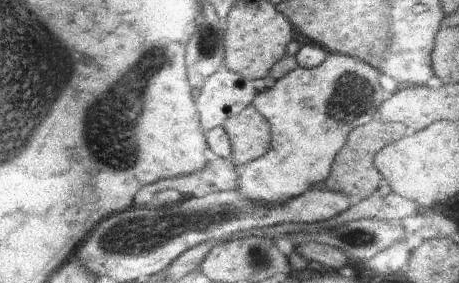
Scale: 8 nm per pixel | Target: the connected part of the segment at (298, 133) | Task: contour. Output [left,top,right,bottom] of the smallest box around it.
[241,53,389,205]

